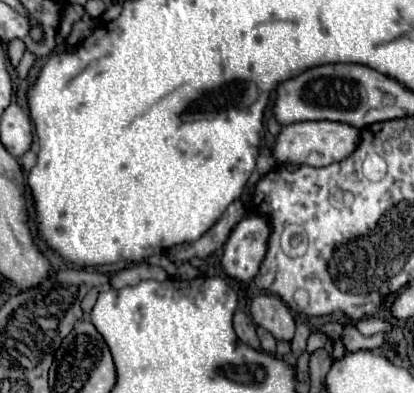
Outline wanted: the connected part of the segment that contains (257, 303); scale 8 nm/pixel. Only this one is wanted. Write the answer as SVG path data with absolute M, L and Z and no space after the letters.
M258 295L252 299L250 313L256 325L268 329L276 341L292 341L294 319L286 303L276 295Z

